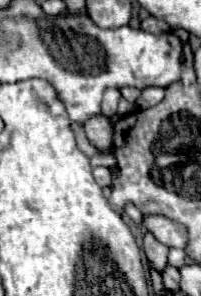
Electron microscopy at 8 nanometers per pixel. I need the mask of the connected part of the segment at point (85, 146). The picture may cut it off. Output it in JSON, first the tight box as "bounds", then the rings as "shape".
{"bounds":[73,124,97,156],"shape":[[[73,124],[73,130],[75,130],[75,136],[77,136],[77,146],[87,154],[87,156],[93,156],[93,154],[97,154],[97,150],[87,142],[87,138],[85,138],[85,132],[83,132],[83,128],[79,126],[79,124]]]}

